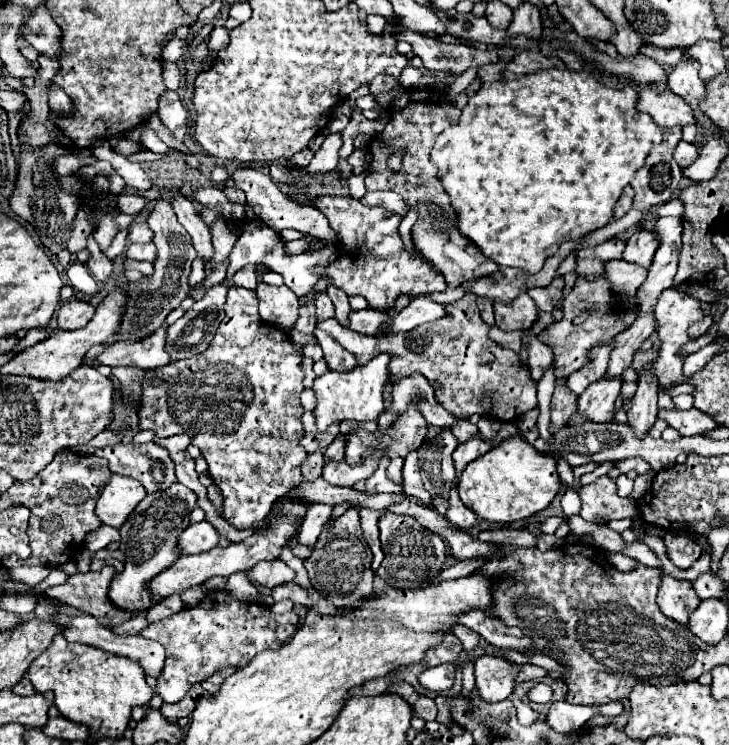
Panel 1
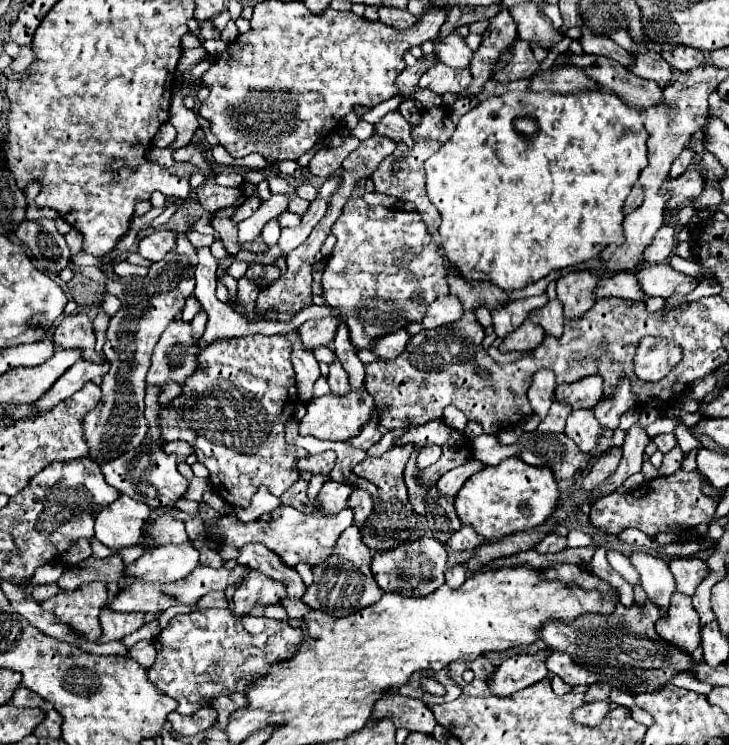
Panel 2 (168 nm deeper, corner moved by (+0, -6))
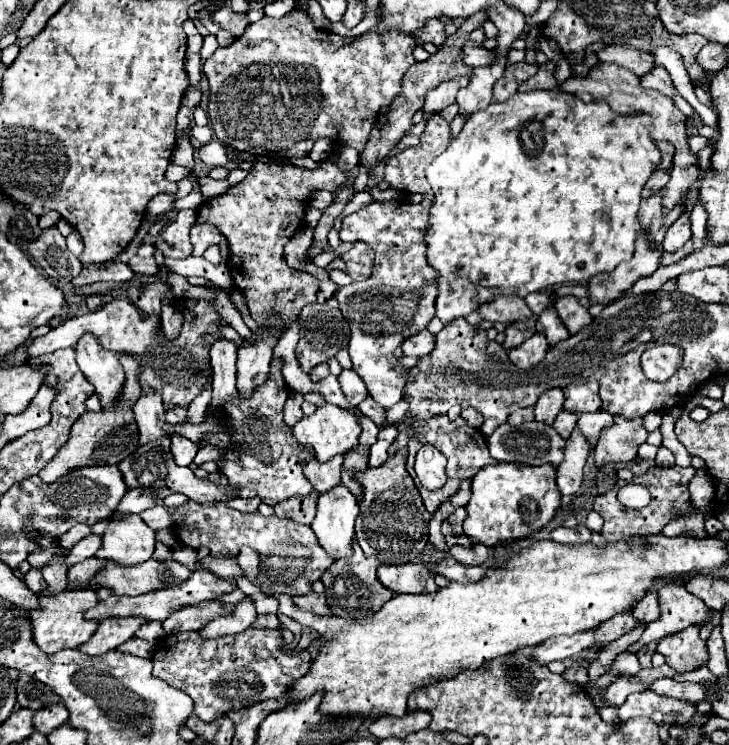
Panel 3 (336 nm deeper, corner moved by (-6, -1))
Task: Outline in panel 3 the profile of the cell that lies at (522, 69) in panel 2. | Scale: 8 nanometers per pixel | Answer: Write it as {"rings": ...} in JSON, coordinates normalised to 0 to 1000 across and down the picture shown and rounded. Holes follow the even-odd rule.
{"rings":[[[722,82],[702,85],[694,90],[691,101],[680,109],[678,114],[678,133],[680,136],[694,136],[702,125],[708,125],[711,114],[722,106],[727,106],[738,95],[738,87],[727,87]]]}

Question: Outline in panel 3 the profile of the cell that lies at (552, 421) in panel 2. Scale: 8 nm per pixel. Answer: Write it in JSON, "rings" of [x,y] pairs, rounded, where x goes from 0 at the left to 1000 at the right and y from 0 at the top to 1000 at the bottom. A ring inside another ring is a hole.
{"rings":[[[771,549],[771,552],[765,554],[763,565],[760,565],[760,576],[763,576],[774,589],[779,589],[782,581],[785,581],[785,576],[787,576],[787,570],[790,570],[790,565],[793,565],[793,557],[779,554],[776,549]]]}

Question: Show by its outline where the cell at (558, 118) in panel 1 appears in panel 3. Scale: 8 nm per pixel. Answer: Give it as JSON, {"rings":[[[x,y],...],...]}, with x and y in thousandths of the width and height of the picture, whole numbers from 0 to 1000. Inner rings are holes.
{"rings":[[[708,122],[697,136],[672,138],[664,149],[653,149],[642,157],[628,184],[620,187],[615,200],[601,208],[584,227],[584,240],[595,256],[595,275],[590,283],[590,307],[584,313],[587,353],[601,364],[601,401],[598,426],[606,434],[639,426],[667,407],[675,396],[711,396],[722,399],[730,391],[746,391],[763,380],[807,380],[807,374],[826,364],[840,364],[848,353],[861,350],[870,340],[870,323],[875,313],[875,275],[878,256],[889,238],[905,219],[905,203],[892,184],[892,157],[883,152],[848,154],[837,146],[831,133],[801,138],[793,130],[774,122]]]}

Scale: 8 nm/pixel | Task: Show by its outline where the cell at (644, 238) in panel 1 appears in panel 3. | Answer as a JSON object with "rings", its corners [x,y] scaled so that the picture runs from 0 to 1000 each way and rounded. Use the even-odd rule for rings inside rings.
{"rings":[[[936,286],[936,291],[914,310],[914,318],[908,323],[911,329],[911,337],[916,340],[925,340],[930,337],[944,321],[947,321],[947,294],[944,294],[944,286]]]}

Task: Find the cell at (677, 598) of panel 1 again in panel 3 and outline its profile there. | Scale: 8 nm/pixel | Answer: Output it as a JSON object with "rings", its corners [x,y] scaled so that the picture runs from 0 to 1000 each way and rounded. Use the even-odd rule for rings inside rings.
{"rings":[[[947,839],[938,850],[925,850],[903,860],[903,877],[914,882],[914,890],[927,901],[949,901],[971,887],[968,863],[957,855],[957,839]]]}

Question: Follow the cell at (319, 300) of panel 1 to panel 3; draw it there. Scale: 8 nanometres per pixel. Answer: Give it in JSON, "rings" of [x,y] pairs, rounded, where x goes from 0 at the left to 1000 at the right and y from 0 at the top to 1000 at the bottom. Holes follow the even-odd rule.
{"rings":[[[428,407],[414,415],[412,428],[414,439],[406,479],[417,501],[425,501],[431,490],[450,485],[466,468],[477,466],[480,439],[464,415],[447,407]]]}

